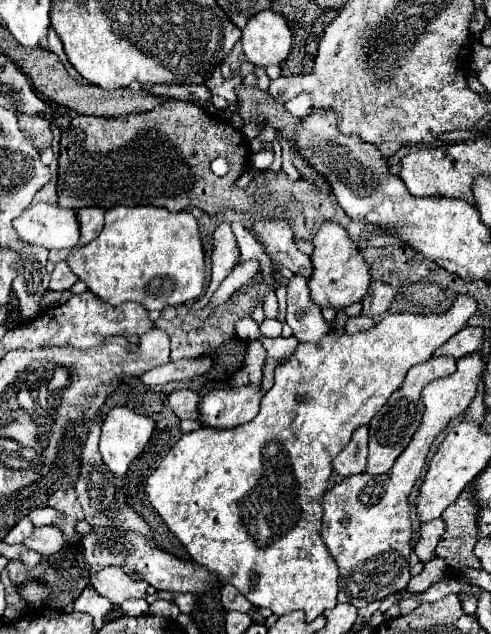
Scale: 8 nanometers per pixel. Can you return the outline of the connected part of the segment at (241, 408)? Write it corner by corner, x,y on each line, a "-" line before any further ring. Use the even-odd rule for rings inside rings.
240,385
236,389
214,389
202,397
200,421
206,427
230,429
250,421
262,401
264,393
254,385

